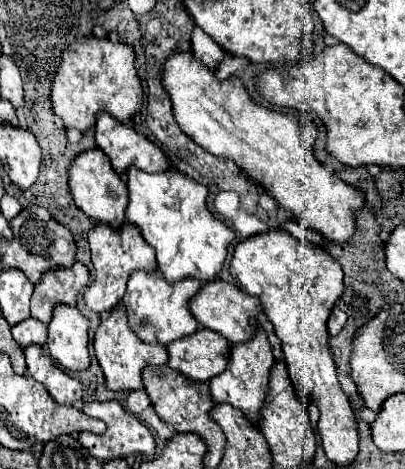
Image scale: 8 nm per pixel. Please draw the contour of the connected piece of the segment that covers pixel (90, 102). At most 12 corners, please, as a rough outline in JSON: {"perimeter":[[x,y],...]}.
{"perimeter":[[81,38],[51,84],[67,128],[119,122],[141,108],[135,52]]}

